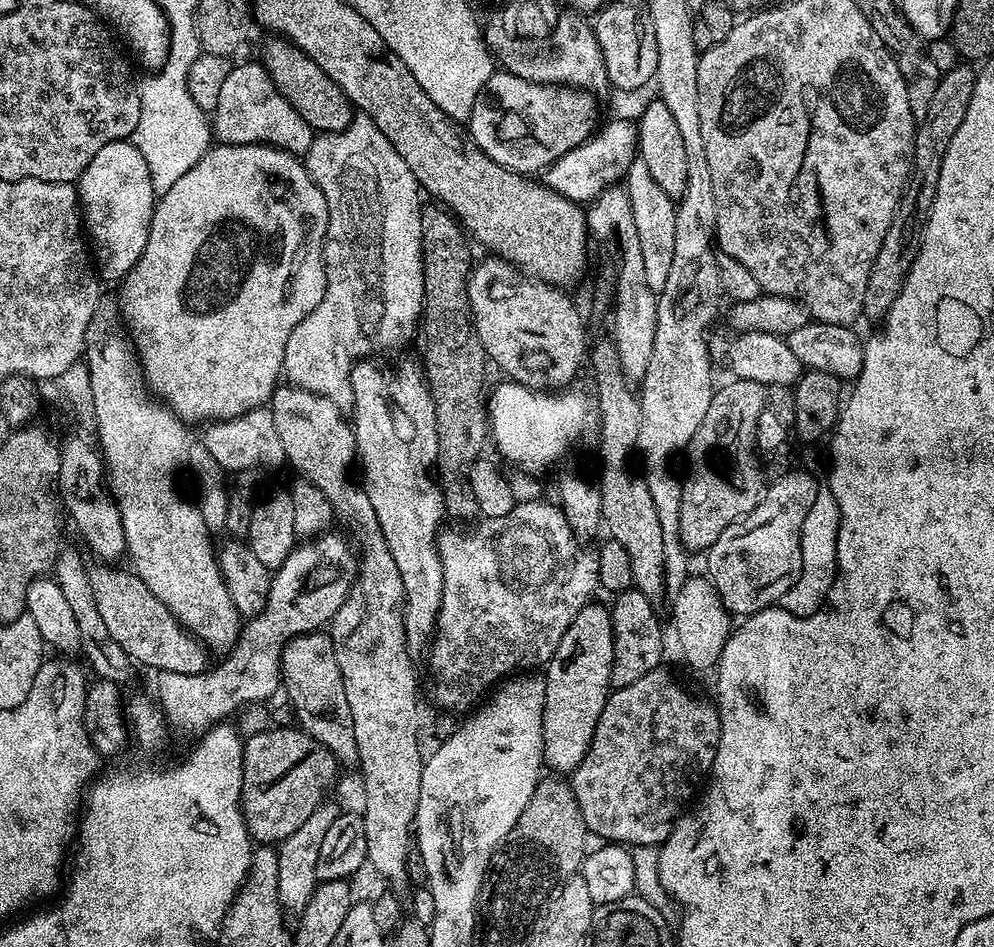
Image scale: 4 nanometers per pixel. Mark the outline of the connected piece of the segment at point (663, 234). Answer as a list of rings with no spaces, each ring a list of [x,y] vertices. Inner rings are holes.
[[[637,159],[630,166],[626,177],[626,191],[634,214],[634,227],[638,229],[638,242],[642,245],[642,259],[646,270],[646,282],[650,290],[659,293],[666,283],[670,272],[671,258],[674,256],[674,228],[677,205],[654,177],[650,174],[646,162]]]

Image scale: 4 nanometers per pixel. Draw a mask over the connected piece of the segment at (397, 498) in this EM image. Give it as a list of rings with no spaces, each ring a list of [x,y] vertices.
[[[372,358],[358,360],[353,364],[352,373],[348,376],[352,387],[350,423],[356,439],[358,483],[366,498],[370,498],[370,506],[374,506],[378,526],[382,526],[382,538],[386,538],[386,546],[390,546],[390,554],[398,565],[398,574],[402,574],[404,633],[409,653],[417,654],[416,652],[420,651],[423,653],[431,645],[432,637],[436,634],[438,610],[442,606],[444,567],[436,549],[436,537],[442,531],[440,523],[446,520],[446,513],[444,496],[440,493],[439,483],[434,479],[434,465],[438,454],[438,426],[434,398],[421,365],[404,364],[397,370],[396,376],[387,376],[376,362]]]

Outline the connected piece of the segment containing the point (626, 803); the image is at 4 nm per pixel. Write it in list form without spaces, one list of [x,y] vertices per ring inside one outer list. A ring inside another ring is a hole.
[[[657,666],[647,672],[641,672],[629,684],[624,684],[620,689],[609,691],[606,706],[602,706],[602,714],[596,723],[594,738],[588,747],[586,758],[570,774],[572,793],[574,794],[578,806],[582,810],[582,818],[586,822],[589,833],[593,837],[601,836],[599,839],[604,842],[622,844],[625,846],[635,846],[637,848],[647,848],[649,846],[659,846],[670,838],[670,834],[677,828],[680,815],[684,812],[684,807],[692,800],[692,795],[701,787],[702,781],[711,773],[714,754],[718,750],[718,738],[720,737],[720,716],[716,712],[715,703],[704,700],[695,700],[674,677],[668,672],[663,672],[663,667]]]

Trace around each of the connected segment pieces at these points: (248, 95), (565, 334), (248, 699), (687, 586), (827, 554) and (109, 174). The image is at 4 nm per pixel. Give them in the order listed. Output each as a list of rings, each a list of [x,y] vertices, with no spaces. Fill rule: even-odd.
[[[237,63],[226,78],[214,113],[214,136],[221,144],[271,144],[303,157],[310,150],[314,129],[276,89],[263,63]]]
[[[489,255],[488,260],[484,260],[475,265],[471,274],[468,276],[468,301],[470,302],[470,310],[472,311],[472,321],[478,330],[478,338],[482,342],[482,350],[486,350],[489,361],[493,365],[496,364],[505,372],[509,381],[525,384],[527,388],[537,390],[564,390],[569,387],[568,384],[576,376],[576,371],[580,368],[580,363],[586,360],[586,344],[584,348],[584,320],[580,317],[580,312],[576,309],[574,301],[568,297],[569,293],[565,289],[558,288],[554,284],[548,284],[545,280],[535,280],[532,276],[526,276],[520,269],[514,267],[508,260],[501,260],[500,257]]]
[[[325,530],[318,536],[314,536],[305,539],[303,542],[297,543],[296,547],[293,548],[291,554],[286,558],[286,562],[282,562],[280,568],[275,569],[274,575],[271,577],[271,584],[269,586],[269,596],[266,598],[265,608],[262,611],[249,619],[247,623],[240,629],[240,637],[236,639],[236,645],[232,648],[232,651],[227,653],[226,658],[220,665],[209,667],[207,671],[196,674],[174,674],[173,672],[156,672],[154,678],[160,683],[160,696],[158,695],[158,703],[163,711],[164,719],[169,729],[177,728],[180,732],[185,732],[186,735],[192,736],[191,738],[199,737],[201,734],[208,731],[213,724],[219,724],[228,715],[231,714],[235,708],[243,709],[245,706],[250,706],[252,702],[258,700],[268,700],[275,692],[279,693],[282,688],[282,681],[280,678],[280,655],[284,652],[284,646],[292,639],[293,636],[302,636],[305,632],[318,632],[321,631],[325,626],[331,625],[334,614],[338,614],[338,610],[342,606],[342,602],[346,602],[346,598],[350,594],[352,585],[356,582],[358,575],[358,552],[354,547],[353,541],[349,539],[347,535],[339,536],[336,532],[331,530]]]
[[[689,575],[688,581],[674,594],[672,604],[672,624],[676,627],[676,640],[680,643],[680,652],[692,668],[715,669],[720,663],[724,643],[734,627],[730,613],[725,608],[711,580],[703,575]]]
[[[821,486],[818,498],[814,498],[814,506],[810,506],[810,514],[806,514],[806,522],[802,522],[802,574],[790,590],[786,590],[782,606],[796,616],[806,616],[820,609],[830,586],[836,581],[836,551],[838,550],[838,526],[840,511],[834,494],[828,487]]]
[[[128,140],[110,142],[110,146],[102,146],[90,158],[90,166],[86,166],[78,181],[78,207],[95,267],[105,281],[123,281],[138,258],[142,258],[157,199],[150,180],[150,166],[146,166],[146,158]]]

